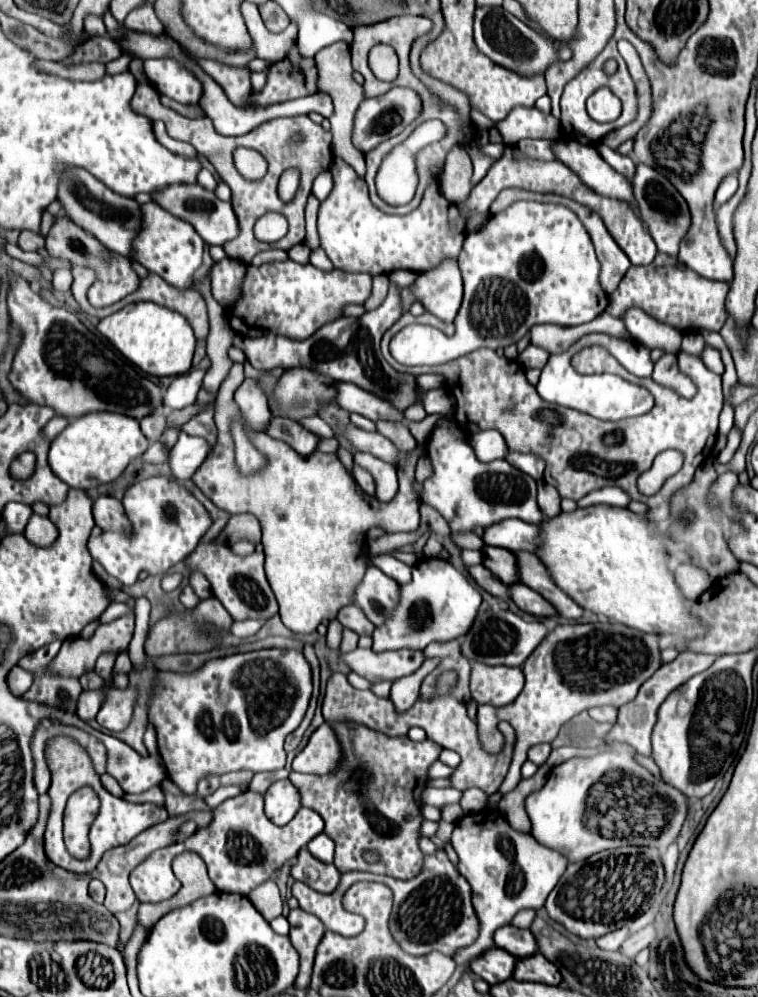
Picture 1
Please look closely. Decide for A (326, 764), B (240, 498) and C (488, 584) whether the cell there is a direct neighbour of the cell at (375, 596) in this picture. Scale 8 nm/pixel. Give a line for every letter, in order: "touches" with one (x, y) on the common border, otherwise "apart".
A: apart
B: touches (359, 582)
C: apart

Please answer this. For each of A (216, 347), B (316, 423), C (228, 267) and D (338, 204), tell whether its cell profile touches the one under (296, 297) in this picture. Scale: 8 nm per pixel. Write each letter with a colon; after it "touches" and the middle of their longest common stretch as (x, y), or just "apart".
A: touches (228, 322)
B: apart
C: touches (241, 288)
D: touches (353, 272)

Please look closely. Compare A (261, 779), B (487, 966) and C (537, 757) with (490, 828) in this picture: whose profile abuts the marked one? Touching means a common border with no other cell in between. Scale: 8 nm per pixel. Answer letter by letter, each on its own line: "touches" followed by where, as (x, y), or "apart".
A: apart
B: touches (482, 953)
C: apart

